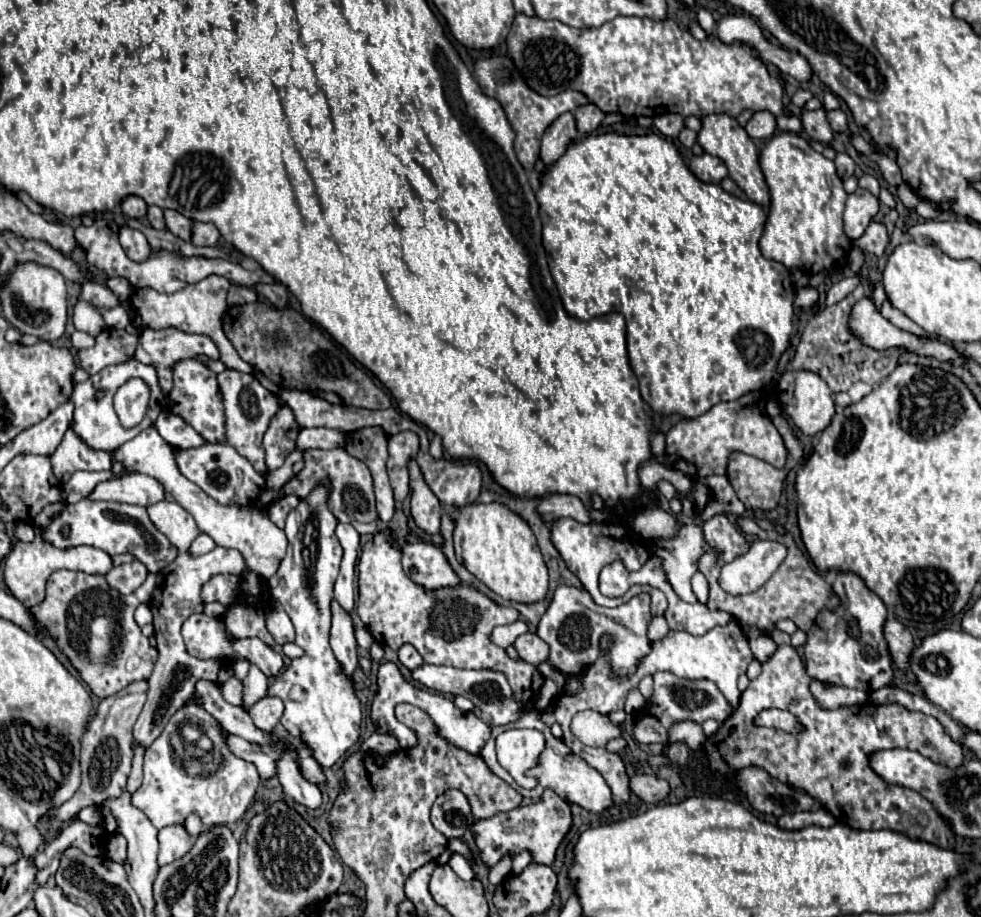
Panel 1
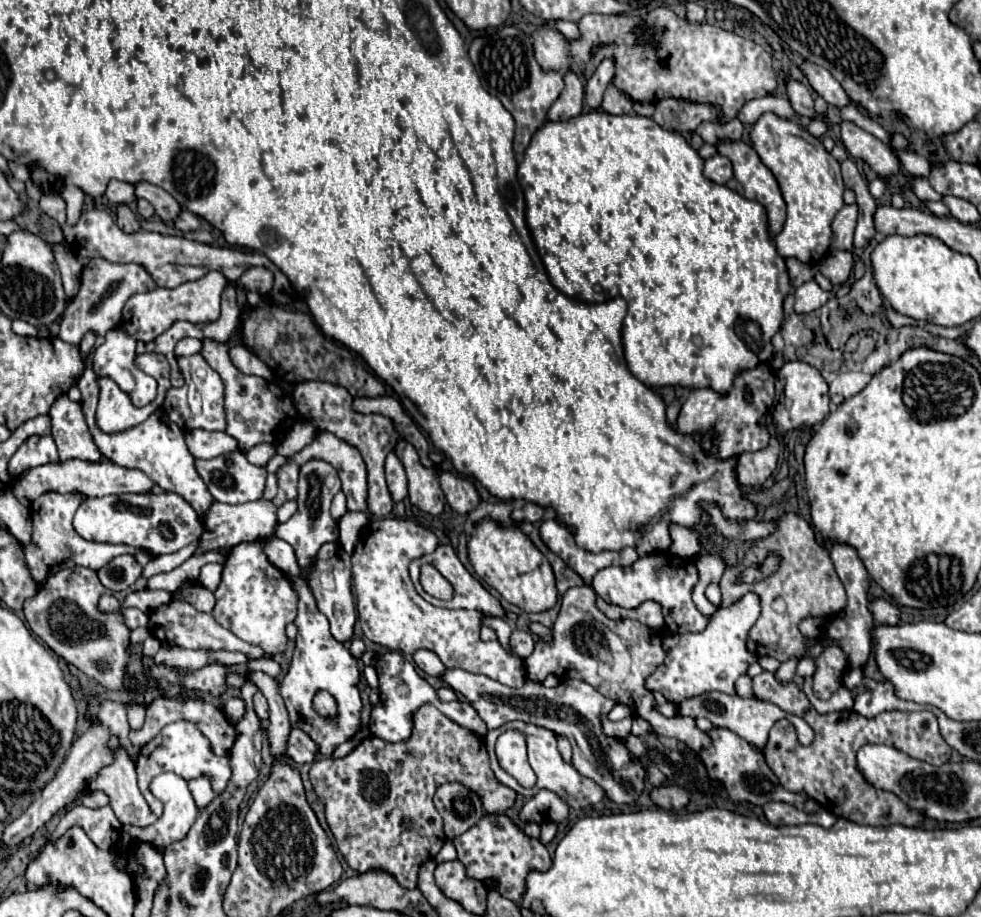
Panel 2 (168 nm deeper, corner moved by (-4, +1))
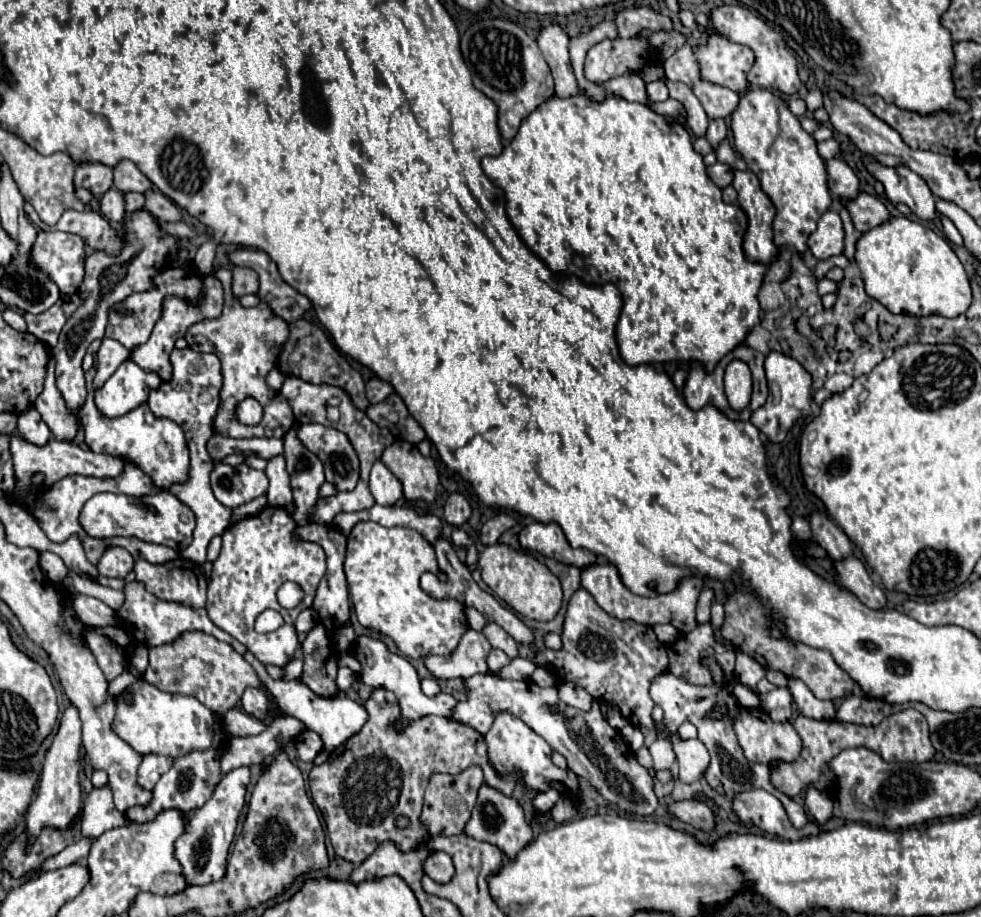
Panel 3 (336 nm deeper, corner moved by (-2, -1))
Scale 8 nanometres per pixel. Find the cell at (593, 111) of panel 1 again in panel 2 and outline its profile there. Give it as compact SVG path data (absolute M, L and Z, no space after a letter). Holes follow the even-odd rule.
M610 59L602 61L598 65L598 69L594 71L594 75L588 79L586 83L586 93L584 93L584 101L590 109L600 109L602 107L602 99L604 99L604 91L608 87L608 83L614 77L614 63Z

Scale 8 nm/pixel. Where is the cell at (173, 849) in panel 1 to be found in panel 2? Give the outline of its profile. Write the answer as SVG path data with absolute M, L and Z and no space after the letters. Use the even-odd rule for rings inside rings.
M162 773L158 777L154 777L154 781L150 783L150 791L156 799L160 799L164 803L164 815L154 823L154 825L148 825L148 827L134 827L134 825L124 825L124 831L130 833L134 839L148 839L156 849L166 849L166 845L174 843L174 841L180 841L182 837L186 837L186 833L190 831L190 827L194 825L196 817L198 817L198 809L194 805L194 799L188 791L188 785L182 777L176 777L174 773Z

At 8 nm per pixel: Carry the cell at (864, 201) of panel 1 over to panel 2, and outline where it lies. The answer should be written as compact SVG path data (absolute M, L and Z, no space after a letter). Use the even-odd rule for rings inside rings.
M846 205L838 211L838 215L832 221L832 243L830 249L846 249L852 251L852 237L854 237L854 229L856 229L856 221L858 221L858 205Z

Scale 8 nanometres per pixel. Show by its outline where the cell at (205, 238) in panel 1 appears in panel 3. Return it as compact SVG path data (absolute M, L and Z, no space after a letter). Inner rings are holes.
M156 187L152 191L144 193L146 197L146 209L156 215L160 221L182 221L182 213L178 211L178 207L166 197L162 195Z

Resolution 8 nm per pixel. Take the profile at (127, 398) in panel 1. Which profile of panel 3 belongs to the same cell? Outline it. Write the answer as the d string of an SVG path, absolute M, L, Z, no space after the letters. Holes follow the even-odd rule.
M102 339L102 345L96 357L98 357L96 361L98 373L94 377L94 387L100 389L108 381L108 377L118 369L118 365L130 357L130 351L114 339Z

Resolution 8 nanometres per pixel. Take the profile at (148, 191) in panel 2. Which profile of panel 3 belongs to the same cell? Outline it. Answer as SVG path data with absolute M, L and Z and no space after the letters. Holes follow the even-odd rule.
M126 159L120 161L112 171L114 171L114 185L122 193L128 193L128 191L144 193L148 187L152 187L148 177L140 173L140 169L132 161L126 161Z

